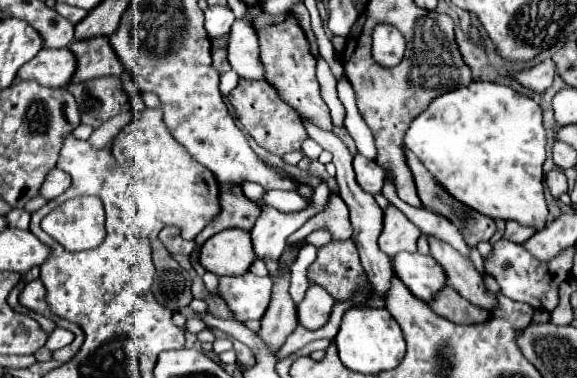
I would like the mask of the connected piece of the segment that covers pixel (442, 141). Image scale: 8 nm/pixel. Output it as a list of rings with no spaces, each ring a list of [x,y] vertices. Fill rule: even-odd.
[[[484,80],[472,82],[432,100],[430,106],[408,128],[404,144],[434,174],[434,178],[446,186],[452,196],[456,196],[456,200],[462,200],[462,204],[492,218],[518,220],[520,224],[534,226],[538,230],[546,226],[548,208],[542,184],[546,130],[542,126],[542,108],[532,98],[514,92],[504,84]]]

